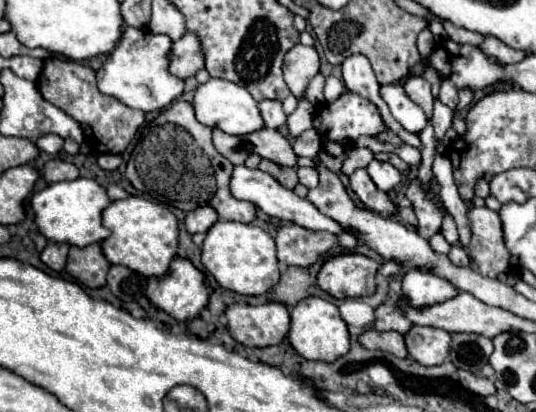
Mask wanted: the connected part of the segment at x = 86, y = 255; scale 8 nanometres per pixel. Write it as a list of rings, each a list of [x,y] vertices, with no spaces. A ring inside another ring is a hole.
[[[92,244],[92,246],[84,248],[84,250],[72,246],[66,270],[74,278],[78,278],[80,282],[84,282],[82,286],[86,286],[86,288],[100,288],[100,286],[106,284],[104,270],[108,272],[110,264],[108,264],[108,260],[104,264],[104,254],[102,254],[102,246],[100,244]],[[86,276],[88,278],[92,276],[92,280],[88,280]]]

